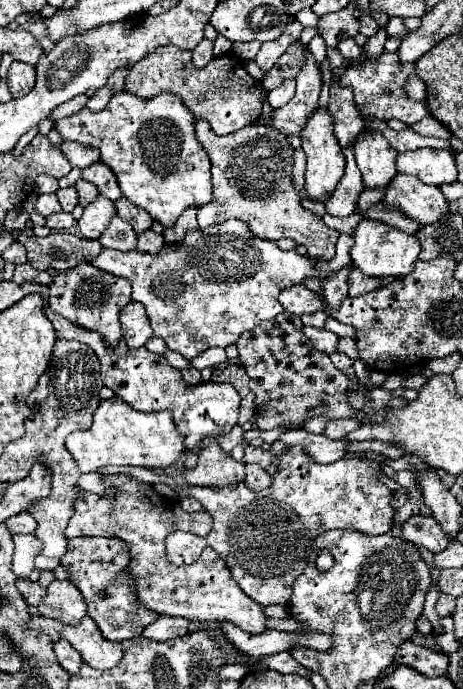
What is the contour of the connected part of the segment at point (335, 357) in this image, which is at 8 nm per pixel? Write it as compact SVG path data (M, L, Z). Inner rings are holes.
M343 352L331 354L331 362L333 362L333 366L335 366L337 370L341 370L341 372L345 372L345 370L349 370L349 368L353 366L353 360L351 360L349 356L345 356Z

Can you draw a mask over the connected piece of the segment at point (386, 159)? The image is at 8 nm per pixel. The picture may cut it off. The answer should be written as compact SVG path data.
M365 132L365 136L355 144L355 160L363 174L365 188L387 186L395 172L397 152L379 132Z

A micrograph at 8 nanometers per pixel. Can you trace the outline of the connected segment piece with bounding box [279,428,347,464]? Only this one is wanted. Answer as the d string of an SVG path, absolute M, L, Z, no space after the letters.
M303 428L289 430L289 432L281 434L279 440L287 448L299 446L301 450L305 450L305 454L309 458L313 458L313 462L319 462L319 464L329 464L329 462L339 460L345 454L345 444L347 444L345 438L343 440L329 440L321 434L311 434Z

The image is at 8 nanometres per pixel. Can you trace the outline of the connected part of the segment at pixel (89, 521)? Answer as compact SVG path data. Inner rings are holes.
M125 474L107 476L107 482L117 488L115 500L99 498L97 494L83 492L75 502L75 514L67 524L67 538L73 536L117 536L131 546L129 572L137 576L137 594L141 604L157 614L181 616L203 622L233 622L245 632L261 634L267 630L267 614L253 602L233 580L229 568L213 548L205 548L197 562L177 568L167 560L165 538L169 532L185 530L195 536L207 536L211 530L209 512L185 512L177 498L165 498L157 494L149 484L137 482ZM177 506L177 512L173 512Z

